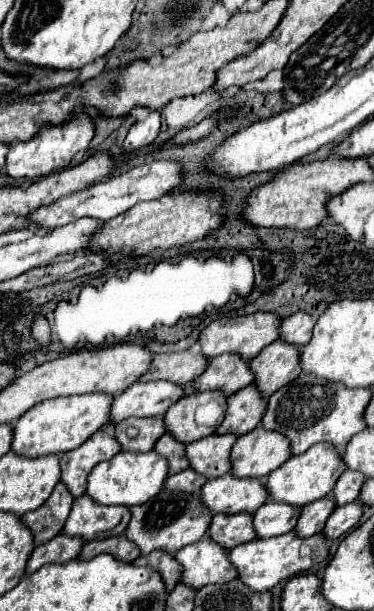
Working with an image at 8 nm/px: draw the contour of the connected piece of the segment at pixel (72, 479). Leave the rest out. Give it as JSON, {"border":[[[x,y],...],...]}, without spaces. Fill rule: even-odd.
{"border":[[[96,431],[80,447],[66,451],[60,457],[60,469],[62,469],[60,481],[74,497],[84,495],[86,477],[92,471],[92,467],[98,461],[112,459],[118,451],[120,451],[120,443],[114,437],[106,435],[104,431]]]}

